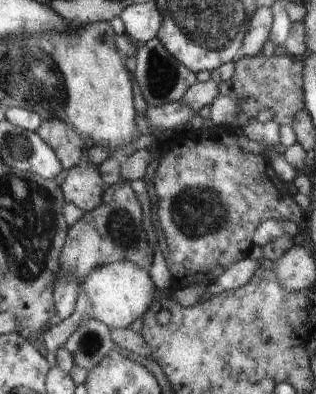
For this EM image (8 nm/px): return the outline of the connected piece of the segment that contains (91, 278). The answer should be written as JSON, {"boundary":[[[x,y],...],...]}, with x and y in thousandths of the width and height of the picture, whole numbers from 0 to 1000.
{"boundary":[[[373,665],[345,675],[301,683],[263,716],[231,797],[187,820],[180,827],[155,827],[142,845],[142,881],[161,896],[177,898],[206,881],[209,868],[231,845],[278,812],[304,812],[332,820],[339,830],[364,838],[396,838],[434,807],[456,799],[472,774],[500,756],[475,698],[440,675],[411,665]]]}

